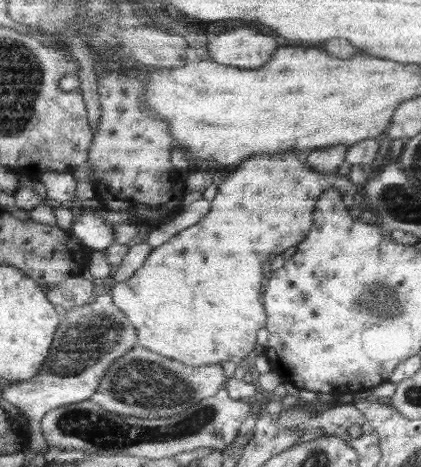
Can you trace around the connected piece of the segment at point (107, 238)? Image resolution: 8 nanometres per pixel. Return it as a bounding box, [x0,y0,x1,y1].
[70,210,117,251]

